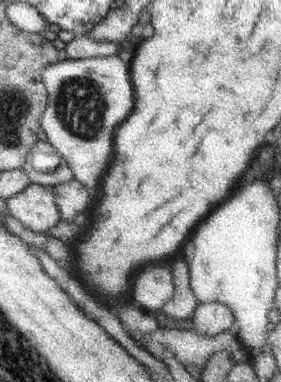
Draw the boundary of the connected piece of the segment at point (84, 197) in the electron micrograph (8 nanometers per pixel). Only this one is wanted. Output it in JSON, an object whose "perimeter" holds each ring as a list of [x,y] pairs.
{"perimeter":[[[76,180],[54,187],[55,202],[57,203],[62,219],[72,223],[77,215],[89,209],[90,193],[84,185]]]}

